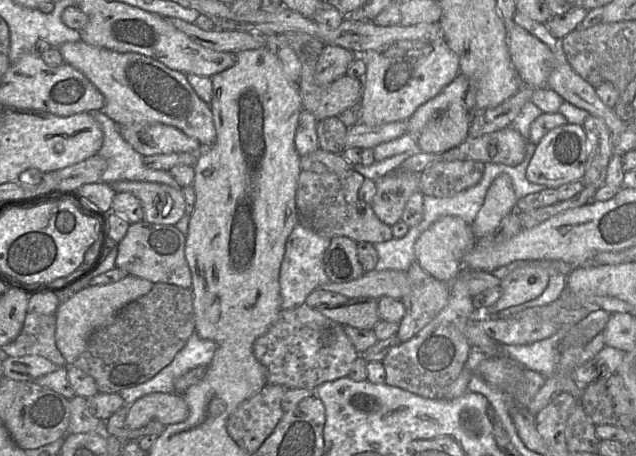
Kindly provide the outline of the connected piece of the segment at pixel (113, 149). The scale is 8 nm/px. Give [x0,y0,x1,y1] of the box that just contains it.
[88,110,178,187]

